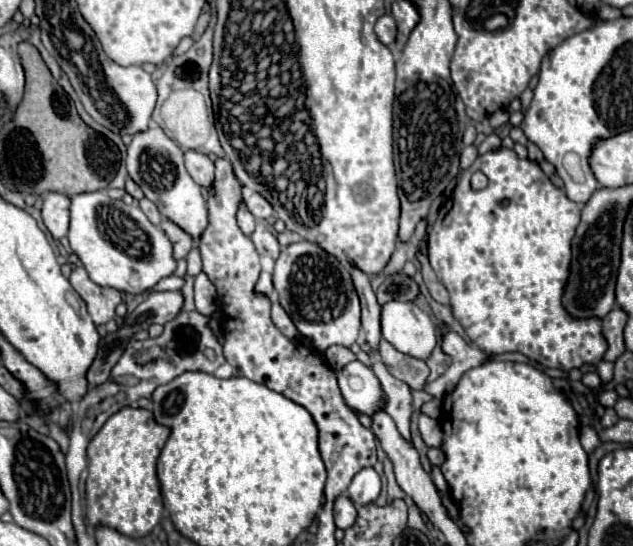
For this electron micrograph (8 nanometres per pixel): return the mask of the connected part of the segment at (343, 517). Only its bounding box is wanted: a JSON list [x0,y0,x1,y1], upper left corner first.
[333,493,357,529]

